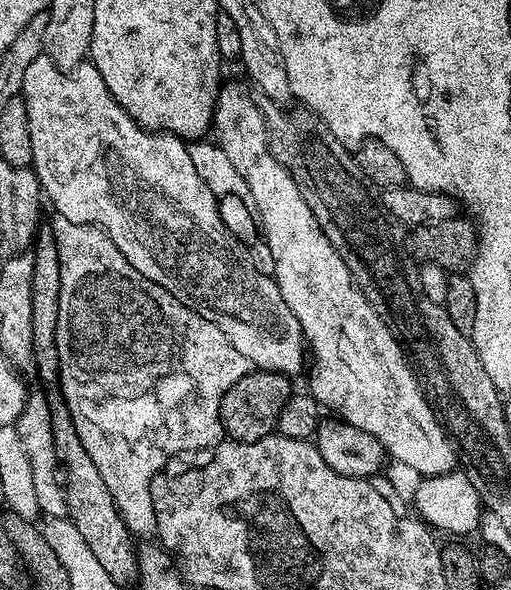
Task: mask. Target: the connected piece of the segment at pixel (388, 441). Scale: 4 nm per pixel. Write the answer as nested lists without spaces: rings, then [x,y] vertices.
[[[227,81],[220,85],[215,101],[213,138],[223,149],[225,156],[229,156],[233,168],[241,172],[241,180],[249,184],[253,210],[261,223],[261,233],[269,244],[269,252],[273,252],[275,283],[285,304],[289,304],[291,311],[299,315],[303,341],[309,351],[309,392],[318,400],[320,407],[327,409],[328,406],[332,415],[353,424],[353,428],[361,428],[361,432],[369,432],[369,436],[377,439],[392,459],[409,464],[423,478],[452,473],[457,466],[457,451],[451,439],[445,436],[443,424],[427,395],[423,393],[419,379],[415,377],[411,363],[407,361],[407,355],[400,348],[391,329],[381,320],[381,316],[373,312],[369,300],[363,298],[345,260],[341,260],[333,244],[329,244],[313,212],[309,212],[309,204],[305,204],[305,196],[301,196],[301,188],[297,188],[293,176],[273,156],[260,103],[251,99],[252,91],[244,86],[239,82]]]

